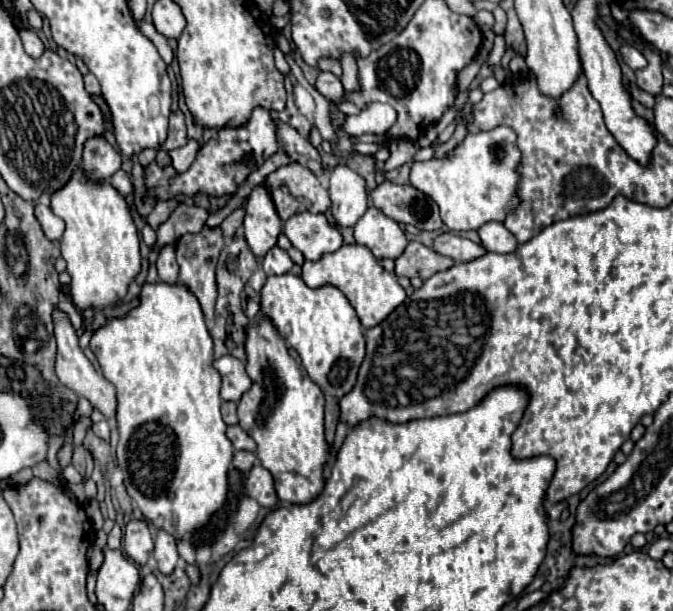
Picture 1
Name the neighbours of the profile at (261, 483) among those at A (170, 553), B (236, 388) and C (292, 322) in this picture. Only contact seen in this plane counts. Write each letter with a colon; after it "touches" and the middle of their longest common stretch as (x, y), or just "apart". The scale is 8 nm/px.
A: apart
B: apart
C: apart

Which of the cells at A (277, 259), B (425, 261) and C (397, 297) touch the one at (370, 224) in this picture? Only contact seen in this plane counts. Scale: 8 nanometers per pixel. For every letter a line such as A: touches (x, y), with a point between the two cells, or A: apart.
A: apart
B: touches (403, 252)
C: touches (368, 248)

